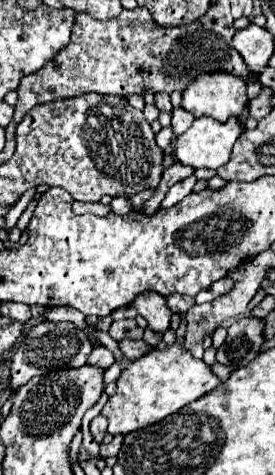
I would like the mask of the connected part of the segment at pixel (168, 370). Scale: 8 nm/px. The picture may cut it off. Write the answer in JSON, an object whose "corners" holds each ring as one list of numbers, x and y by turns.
{"corners":[[181,313,180,318,181,323,176,330,175,343,163,351,153,349,151,353,147,353,139,359,127,359,123,355,123,351,119,349,119,343,113,341,107,331,99,331,99,341,115,355,115,361,125,367,117,379,115,393,109,397,107,405,101,411,101,415,107,417,107,421,109,421,107,433,127,435,131,431,157,423,157,421,165,419,167,415,179,411,181,407,193,403,207,391,213,391,219,385,219,379,211,371,211,367,207,367,201,359,195,359,189,351,181,349,183,333,186,333,186,314]]}

